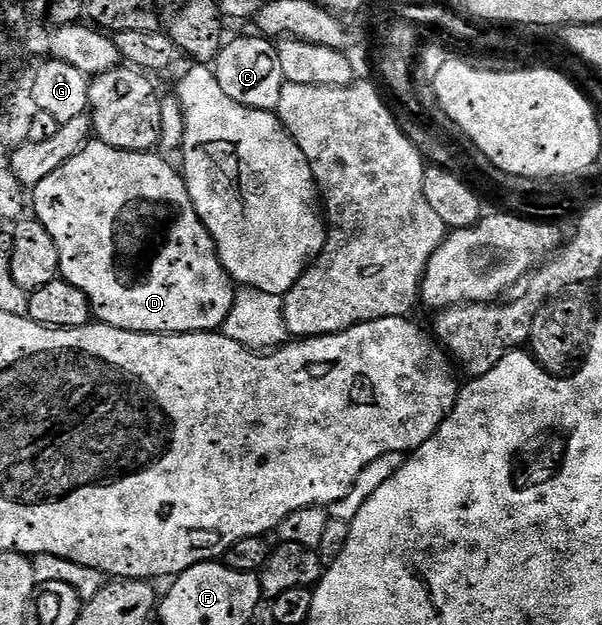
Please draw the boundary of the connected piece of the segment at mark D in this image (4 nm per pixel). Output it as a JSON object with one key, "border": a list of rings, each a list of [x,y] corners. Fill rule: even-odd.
{"border":[[[97,140],[87,141],[86,147],[76,152],[76,156],[68,160],[68,164],[60,164],[60,168],[52,172],[52,176],[44,176],[44,180],[40,180],[40,184],[33,187],[34,214],[42,225],[39,227],[49,236],[52,244],[56,244],[61,281],[75,286],[84,294],[91,315],[101,325],[137,334],[204,334],[217,331],[226,323],[228,312],[234,306],[235,283],[222,269],[222,263],[218,261],[209,237],[198,238],[199,220],[194,214],[194,209],[190,207],[190,197],[186,195],[186,183],[182,181],[181,173],[175,167],[173,170],[164,159],[157,158],[156,155],[157,153],[141,150],[117,150]]]}

